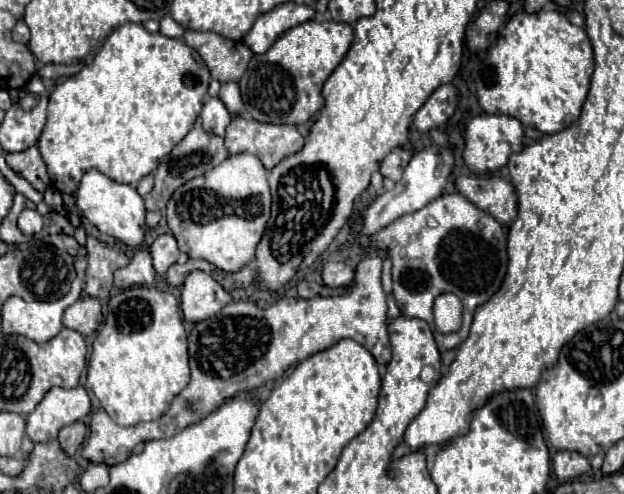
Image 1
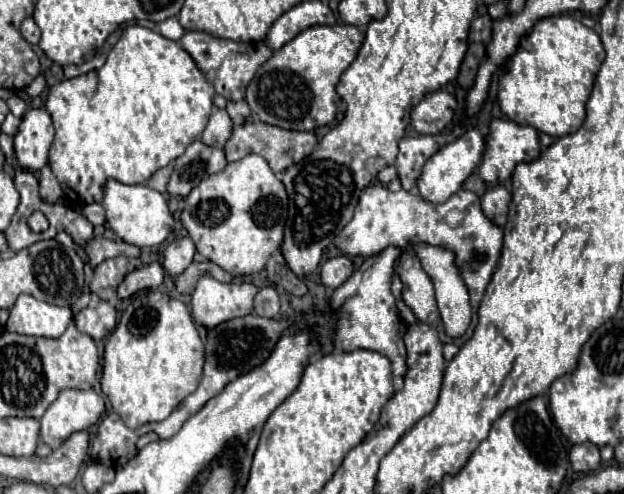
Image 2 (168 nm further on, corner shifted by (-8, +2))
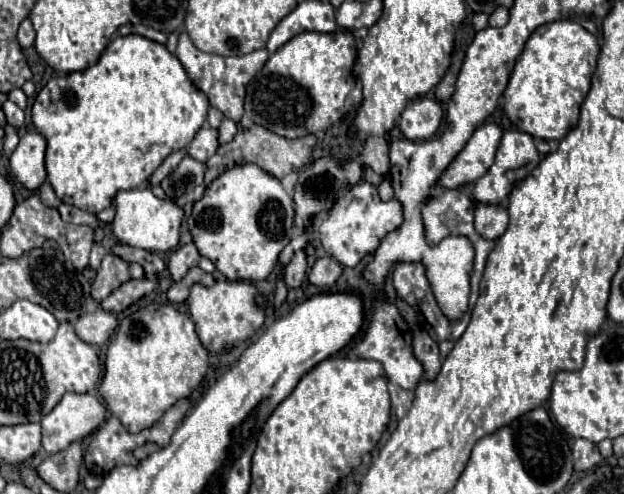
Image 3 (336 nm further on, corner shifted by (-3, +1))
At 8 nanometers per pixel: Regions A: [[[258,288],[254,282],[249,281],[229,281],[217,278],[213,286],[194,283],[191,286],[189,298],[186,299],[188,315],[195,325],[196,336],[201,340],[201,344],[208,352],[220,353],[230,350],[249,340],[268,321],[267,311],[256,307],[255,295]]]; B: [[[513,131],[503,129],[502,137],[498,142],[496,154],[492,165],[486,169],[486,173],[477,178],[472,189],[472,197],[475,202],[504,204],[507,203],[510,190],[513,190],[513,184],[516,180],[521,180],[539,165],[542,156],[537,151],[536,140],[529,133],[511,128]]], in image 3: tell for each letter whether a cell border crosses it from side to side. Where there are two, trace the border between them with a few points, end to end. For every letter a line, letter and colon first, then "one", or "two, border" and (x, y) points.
A: one
B: one

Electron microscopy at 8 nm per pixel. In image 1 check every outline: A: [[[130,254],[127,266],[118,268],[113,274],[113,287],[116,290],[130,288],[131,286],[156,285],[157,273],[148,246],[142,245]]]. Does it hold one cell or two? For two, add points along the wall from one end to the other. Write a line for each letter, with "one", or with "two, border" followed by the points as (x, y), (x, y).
A: one

